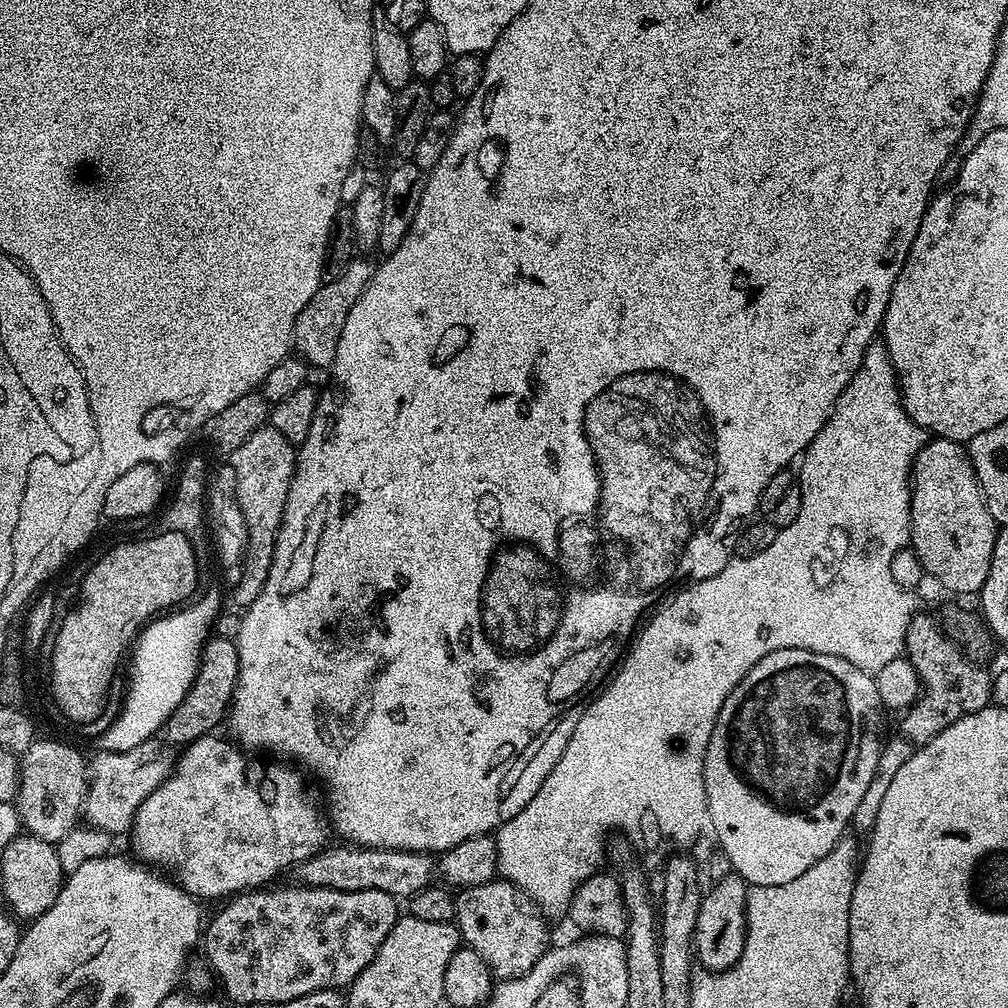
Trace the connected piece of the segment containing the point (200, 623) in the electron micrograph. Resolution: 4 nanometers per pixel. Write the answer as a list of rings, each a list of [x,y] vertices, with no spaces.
[[[208,592],[197,604],[191,604],[153,619],[139,633],[130,652],[132,673],[128,676],[124,705],[121,706],[120,713],[113,718],[112,725],[97,738],[95,747],[99,751],[130,750],[153,739],[163,729],[170,714],[174,714],[178,702],[186,698],[186,690],[190,690],[192,679],[196,677],[200,649],[208,639],[217,616],[222,612],[220,596],[216,592]]]

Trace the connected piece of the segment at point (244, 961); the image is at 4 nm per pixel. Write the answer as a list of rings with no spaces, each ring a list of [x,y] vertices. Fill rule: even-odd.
[[[295,887],[243,891],[233,895],[209,924],[207,921],[202,948],[204,944],[208,951],[207,963],[215,979],[234,1003],[255,1006],[258,1002],[274,1002],[279,1005],[314,990],[343,989],[366,970],[374,954],[378,954],[378,946],[386,942],[386,934],[394,930],[398,900],[390,894],[382,894],[382,890]]]

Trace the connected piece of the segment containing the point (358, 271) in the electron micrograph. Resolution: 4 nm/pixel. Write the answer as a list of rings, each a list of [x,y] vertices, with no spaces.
[[[349,259],[344,271],[339,276],[331,277],[327,282],[321,283],[314,298],[306,302],[302,314],[298,314],[294,322],[292,331],[292,346],[295,355],[305,364],[313,369],[331,369],[338,350],[338,338],[342,338],[342,326],[346,326],[346,314],[350,314],[350,306],[358,302],[373,271],[373,261]]]

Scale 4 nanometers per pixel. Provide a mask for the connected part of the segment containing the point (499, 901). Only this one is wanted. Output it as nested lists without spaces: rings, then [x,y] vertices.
[[[503,878],[463,889],[456,896],[455,923],[463,943],[486,958],[496,978],[526,975],[550,947],[549,921],[544,913],[524,893],[524,889]]]

